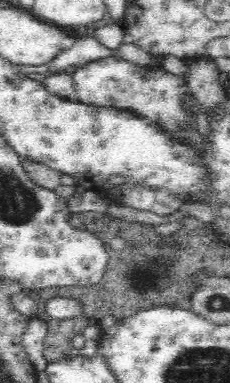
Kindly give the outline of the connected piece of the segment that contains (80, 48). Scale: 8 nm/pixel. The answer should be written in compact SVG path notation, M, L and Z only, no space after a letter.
M83 36L75 39L70 48L59 51L48 63L50 71L63 71L67 66L80 68L93 61L99 61L104 57L111 56L111 49L103 47L93 36Z

